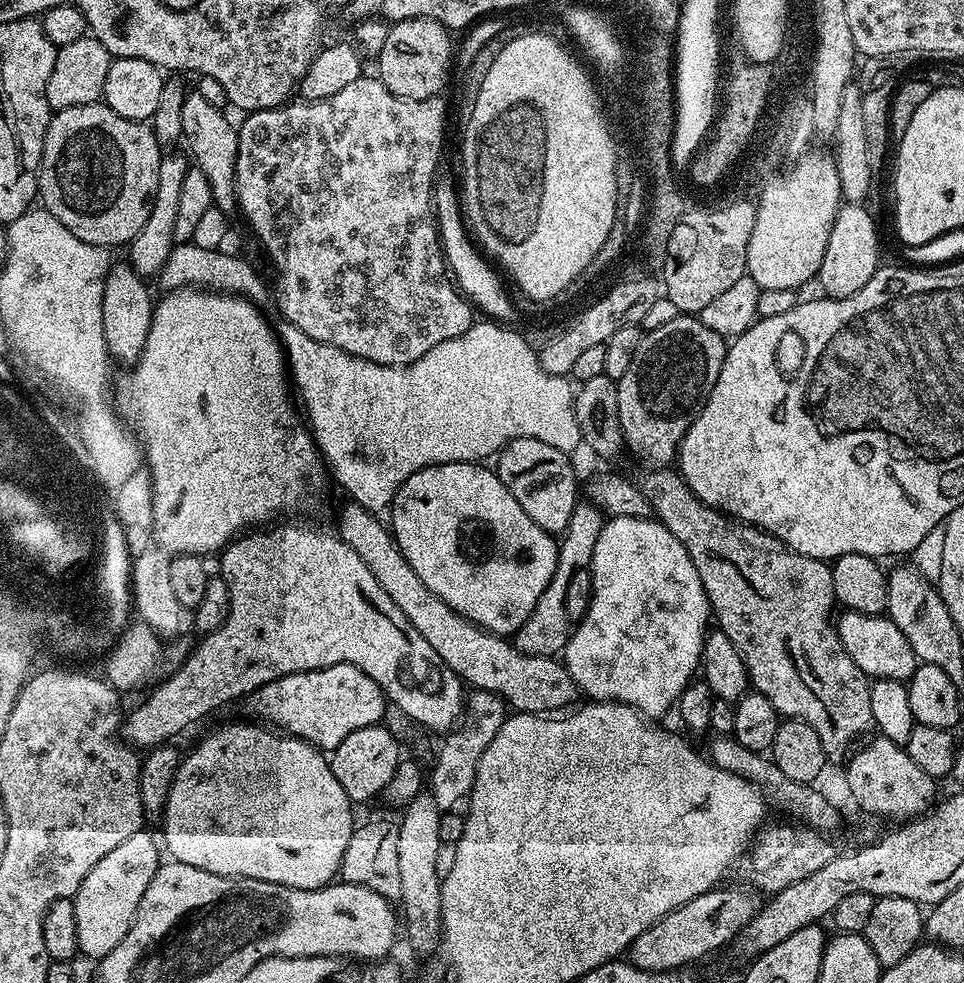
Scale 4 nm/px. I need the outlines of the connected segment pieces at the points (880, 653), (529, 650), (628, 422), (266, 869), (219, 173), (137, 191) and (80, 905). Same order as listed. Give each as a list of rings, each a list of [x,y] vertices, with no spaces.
[[[847,610],[839,613],[835,621],[836,633],[840,636],[846,654],[872,680],[907,681],[915,674],[918,659],[907,641],[906,635],[898,628],[887,614],[858,614]]]
[[[591,502],[577,503],[570,514],[570,522],[565,526],[558,540],[556,549],[555,572],[547,584],[542,597],[535,603],[530,618],[523,623],[517,632],[513,633],[512,643],[520,652],[527,656],[551,656],[563,651],[572,633],[572,621],[566,608],[566,598],[570,584],[580,570],[584,571],[591,565],[594,545],[598,543],[598,534],[602,534],[606,517],[595,504]]]
[[[692,314],[673,315],[670,322],[662,322],[662,326],[647,329],[641,335],[634,362],[630,362],[626,374],[622,374],[622,378],[616,381],[618,418],[627,451],[641,456],[648,466],[664,466],[675,461],[686,430],[690,430],[694,418],[700,415],[705,402],[710,398],[710,390],[714,390],[718,382],[718,374],[727,353],[725,337],[710,330],[710,326],[706,326]]]
[[[224,724],[221,728],[213,730],[209,736],[204,736],[196,744],[192,753],[185,755],[180,761],[180,767],[176,769],[176,777],[170,786],[168,801],[162,813],[164,820],[164,844],[173,861],[186,866],[198,866],[198,870],[206,870],[210,874],[219,876],[242,876],[246,880],[261,880],[262,882],[274,882],[282,886],[290,886],[298,890],[318,890],[337,879],[340,871],[340,863],[346,854],[346,846],[350,842],[354,831],[352,824],[352,808],[354,802],[342,790],[338,778],[334,778],[334,770],[329,757],[321,749],[300,740],[297,736],[281,734],[276,730],[269,730],[264,726],[252,724]]]
[[[189,91],[182,102],[182,137],[183,143],[188,143],[187,151],[194,161],[195,167],[206,174],[206,182],[210,182],[212,202],[217,208],[229,214],[237,211],[236,202],[236,155],[238,154],[237,129],[224,117],[219,108],[210,106],[202,94]]]
[[[103,102],[59,109],[49,119],[44,135],[38,177],[39,203],[54,214],[74,238],[82,238],[82,242],[97,244],[105,250],[112,250],[115,244],[131,245],[138,230],[146,226],[146,218],[150,218],[150,206],[158,190],[161,155],[162,145],[152,133],[151,123],[122,118],[122,114],[114,114]]]
[[[148,830],[135,832],[122,842],[122,846],[114,846],[114,850],[110,850],[110,854],[106,854],[106,858],[94,865],[86,878],[82,878],[72,900],[74,922],[78,932],[78,949],[83,955],[85,952],[92,962],[110,954],[110,950],[126,938],[126,930],[130,930],[138,910],[138,902],[142,902],[142,894],[146,894],[146,886],[150,886],[150,878],[154,878],[162,863],[158,844],[157,848]]]

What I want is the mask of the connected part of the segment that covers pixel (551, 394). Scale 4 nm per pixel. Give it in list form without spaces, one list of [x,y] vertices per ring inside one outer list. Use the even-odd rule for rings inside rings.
[[[286,319],[277,321],[276,335],[280,337],[290,380],[316,449],[323,456],[331,479],[333,476],[352,495],[349,497],[366,510],[383,513],[402,482],[418,470],[435,464],[484,462],[487,456],[495,457],[514,438],[538,438],[538,442],[569,451],[569,377],[547,372],[540,364],[537,349],[531,344],[532,349],[515,332],[515,327],[500,322],[476,322],[466,334],[438,342],[434,350],[426,350],[426,354],[414,362],[379,364],[346,354],[346,350],[338,350],[338,346],[318,342],[310,338],[310,334],[302,334],[298,326]]]

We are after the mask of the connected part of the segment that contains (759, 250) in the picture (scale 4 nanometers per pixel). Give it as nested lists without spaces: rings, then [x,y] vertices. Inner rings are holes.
[[[807,154],[795,161],[791,165],[793,168],[789,170],[785,176],[780,176],[764,193],[761,194],[760,200],[756,204],[756,221],[754,222],[754,234],[750,234],[750,246],[746,250],[746,262],[748,263],[746,272],[754,278],[754,282],[760,288],[766,290],[800,290],[803,284],[808,284],[817,279],[820,267],[822,266],[822,258],[826,254],[826,242],[830,242],[830,230],[834,226],[836,216],[842,207],[842,199],[839,188],[838,170],[836,169],[836,161],[831,155],[813,156]]]

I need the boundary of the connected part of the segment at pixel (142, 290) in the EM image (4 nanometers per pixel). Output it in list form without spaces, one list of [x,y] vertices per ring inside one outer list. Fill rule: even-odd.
[[[113,263],[108,269],[102,290],[102,334],[106,338],[108,355],[113,361],[121,360],[131,365],[139,356],[146,342],[146,334],[152,321],[154,296],[148,293],[145,277],[132,269],[131,263]]]

